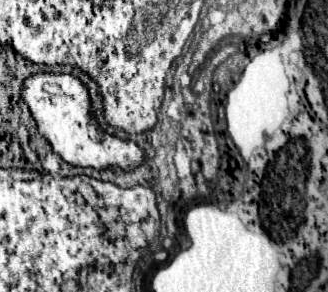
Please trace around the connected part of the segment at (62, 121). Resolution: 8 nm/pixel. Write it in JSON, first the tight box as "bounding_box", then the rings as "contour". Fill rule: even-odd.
{"bounding_box":[21,73,147,171],"contour":[[[33,73],[23,83],[21,99],[29,107],[39,133],[49,141],[53,151],[73,167],[91,167],[95,171],[119,167],[123,171],[135,171],[147,161],[145,149],[135,141],[121,139],[99,129],[99,123],[91,117],[89,91],[73,73]]]}

